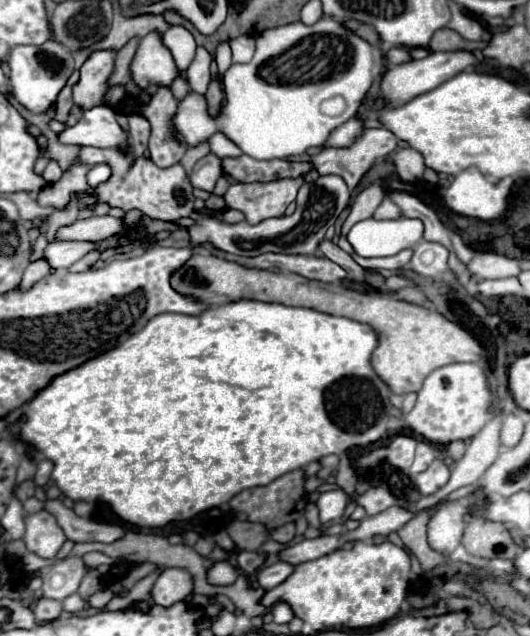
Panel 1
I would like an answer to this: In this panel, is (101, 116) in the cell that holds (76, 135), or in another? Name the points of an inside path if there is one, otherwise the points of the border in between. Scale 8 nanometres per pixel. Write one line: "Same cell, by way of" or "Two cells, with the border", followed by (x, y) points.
Same cell, by way of (91, 129)

